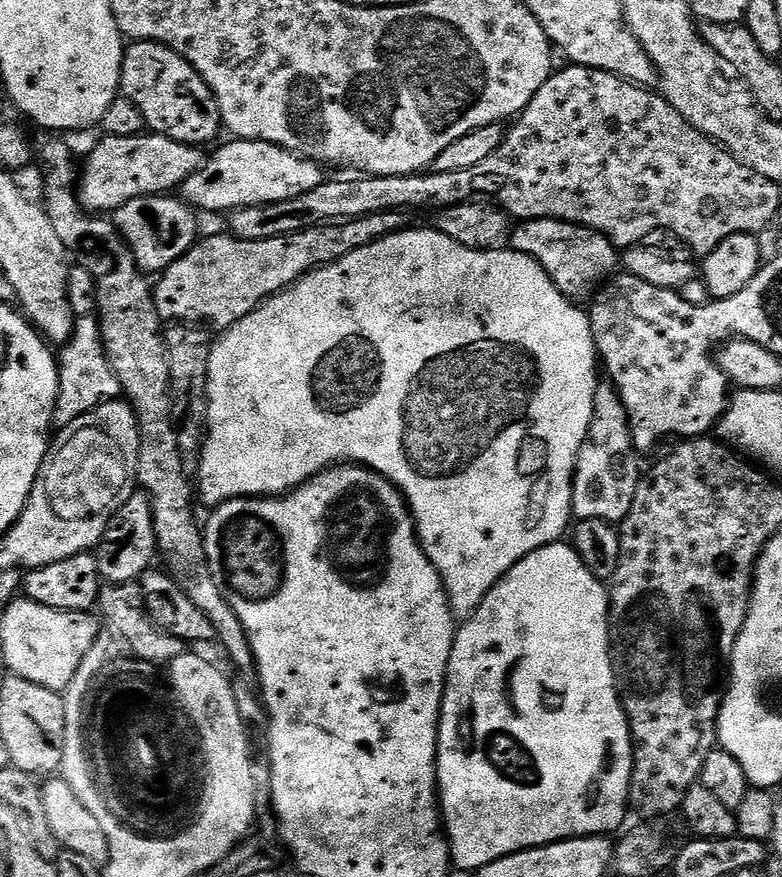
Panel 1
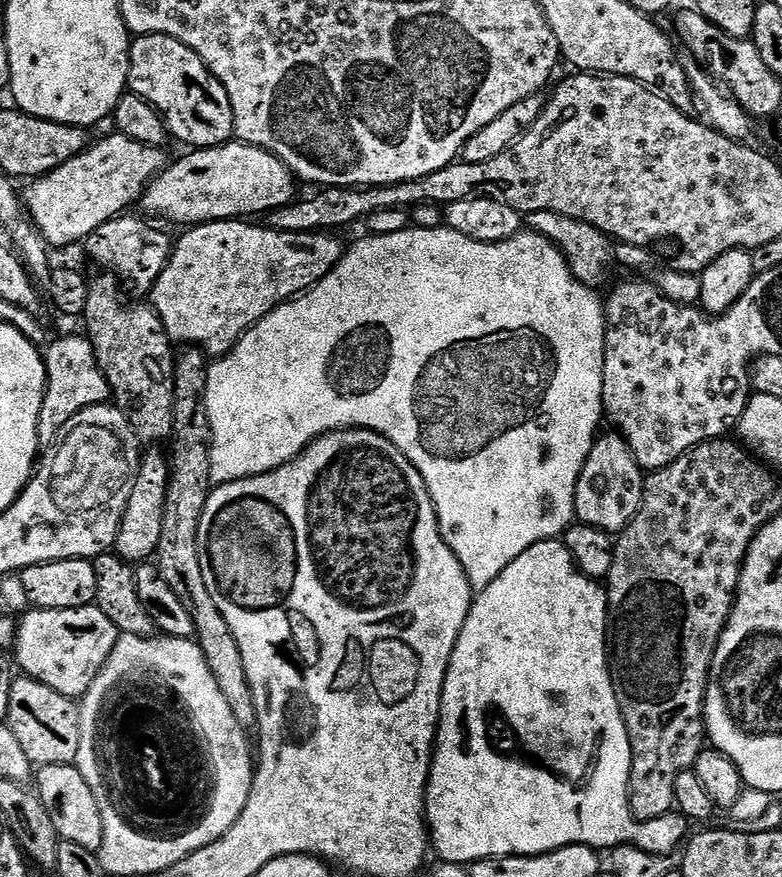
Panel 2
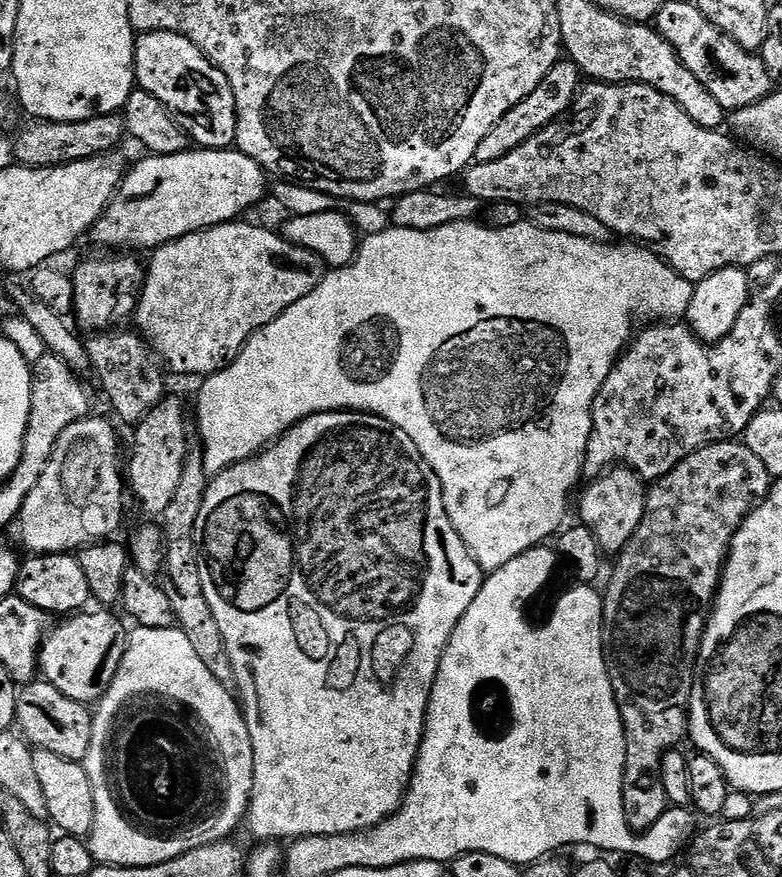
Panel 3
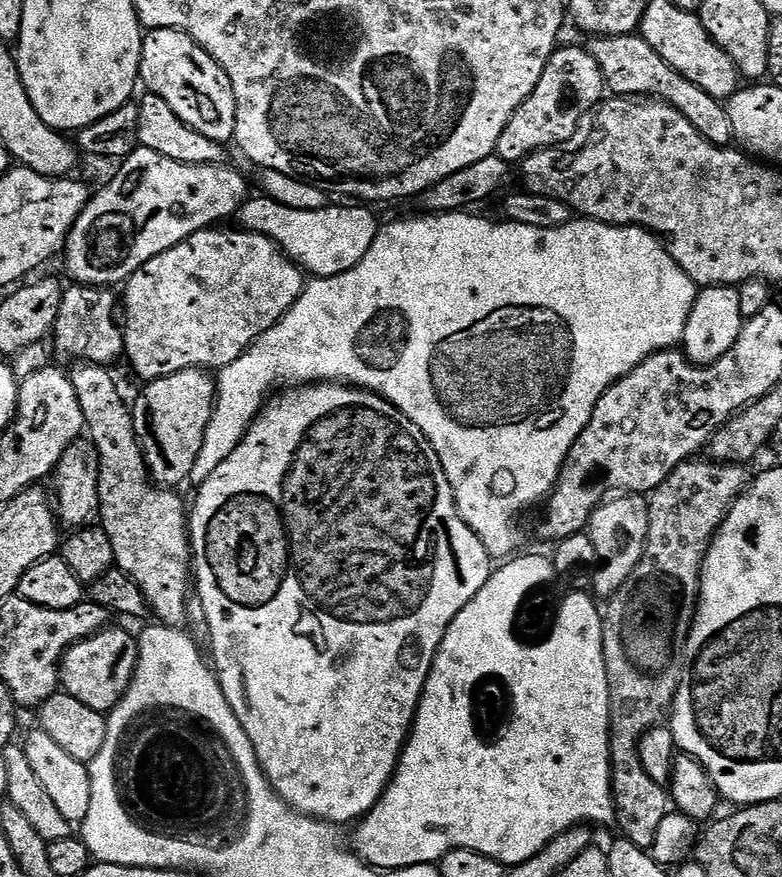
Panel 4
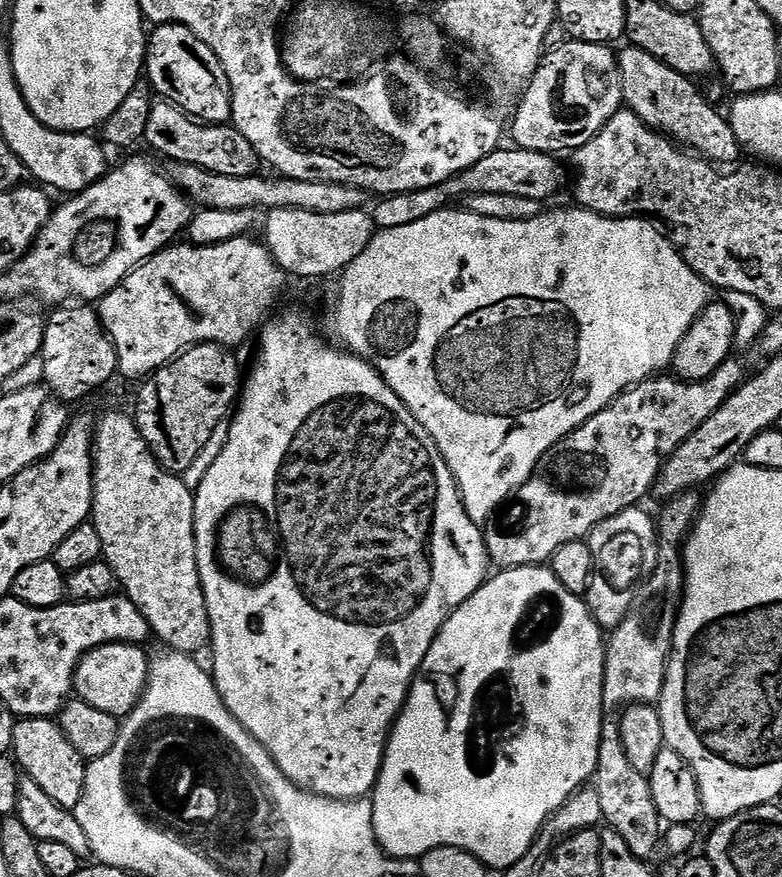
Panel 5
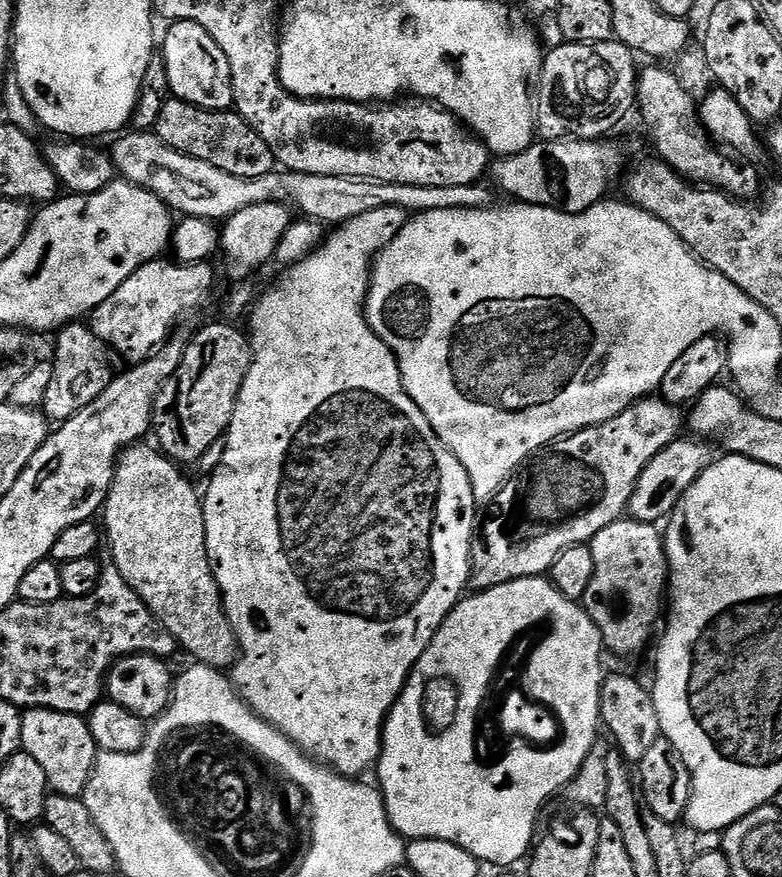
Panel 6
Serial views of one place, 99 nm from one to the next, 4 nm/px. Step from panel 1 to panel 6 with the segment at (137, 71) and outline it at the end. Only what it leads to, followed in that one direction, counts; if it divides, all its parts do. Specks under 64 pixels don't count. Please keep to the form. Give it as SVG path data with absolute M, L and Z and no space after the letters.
M177 20L167 25L162 55L165 60L168 91L175 99L185 100L195 108L207 108L209 112L223 112L233 107L232 75L230 62L222 54L222 46L198 26L198 22Z

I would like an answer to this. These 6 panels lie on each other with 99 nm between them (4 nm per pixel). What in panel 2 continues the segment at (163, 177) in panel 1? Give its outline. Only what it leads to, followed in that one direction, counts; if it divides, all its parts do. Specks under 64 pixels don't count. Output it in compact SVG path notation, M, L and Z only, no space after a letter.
M111 134L105 140L100 140L87 147L84 152L74 158L70 158L64 165L58 166L52 172L46 173L39 179L33 179L28 189L23 189L22 204L32 215L31 223L35 225L41 236L48 241L53 249L64 248L67 244L79 245L98 226L110 222L116 216L121 215L132 203L143 197L147 187L153 178L159 176L166 167L163 147L151 148L142 142L134 142L134 138L126 138L119 134Z

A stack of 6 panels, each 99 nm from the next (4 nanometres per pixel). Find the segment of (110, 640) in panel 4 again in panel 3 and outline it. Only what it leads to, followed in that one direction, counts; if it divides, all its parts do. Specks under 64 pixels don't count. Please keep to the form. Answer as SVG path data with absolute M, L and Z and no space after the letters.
M108 610L92 611L73 615L65 619L68 621L61 628L52 628L40 645L38 665L43 679L58 690L62 690L66 698L74 698L74 702L89 706L99 702L114 682L118 666L122 666L122 658L128 649L130 635L129 629L127 627L124 629L125 621L119 615L111 616L108 613L111 611Z

